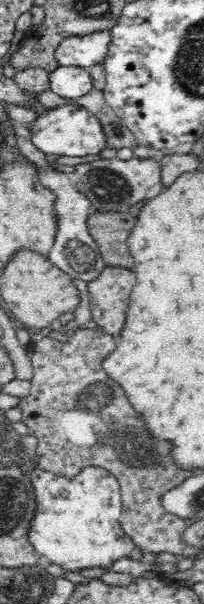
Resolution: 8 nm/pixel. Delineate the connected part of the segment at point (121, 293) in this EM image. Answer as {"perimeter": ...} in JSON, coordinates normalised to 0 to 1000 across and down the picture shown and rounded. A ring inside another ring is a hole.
{"perimeter":[[[549,440],[510,444],[475,460],[426,469],[451,530],[564,563],[593,560],[618,536],[662,469],[647,449]]]}

